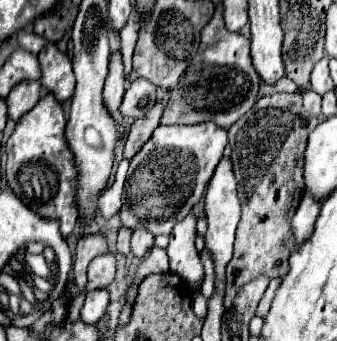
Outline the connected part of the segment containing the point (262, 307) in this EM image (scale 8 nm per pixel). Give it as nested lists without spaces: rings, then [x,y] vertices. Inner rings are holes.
[[[275,278],[275,280],[269,282],[269,286],[267,286],[263,298],[261,298],[259,304],[257,304],[257,316],[265,316],[265,314],[269,312],[269,306],[271,306],[271,300],[273,300],[273,296],[275,296],[275,290],[277,290],[279,282],[281,282],[279,278]]]

